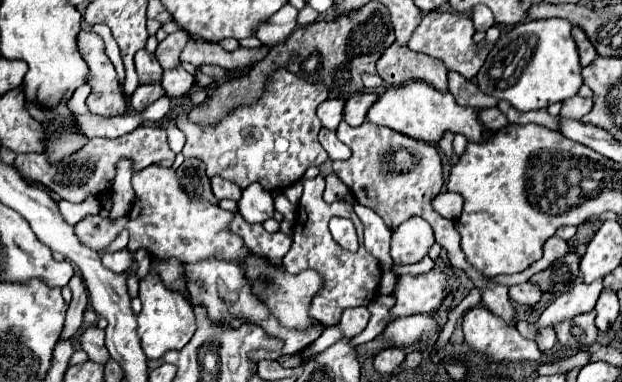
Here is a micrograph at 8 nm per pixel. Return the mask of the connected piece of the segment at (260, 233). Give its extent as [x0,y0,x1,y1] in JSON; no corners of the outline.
[230,213,292,269]

